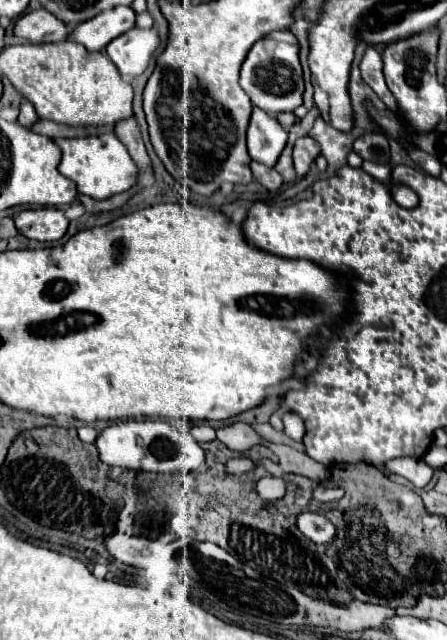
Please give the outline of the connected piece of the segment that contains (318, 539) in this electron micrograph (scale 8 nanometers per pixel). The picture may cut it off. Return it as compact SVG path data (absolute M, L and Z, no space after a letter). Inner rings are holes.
M303 512L297 518L297 528L303 536L307 536L315 544L329 544L337 532L331 520L319 512Z

